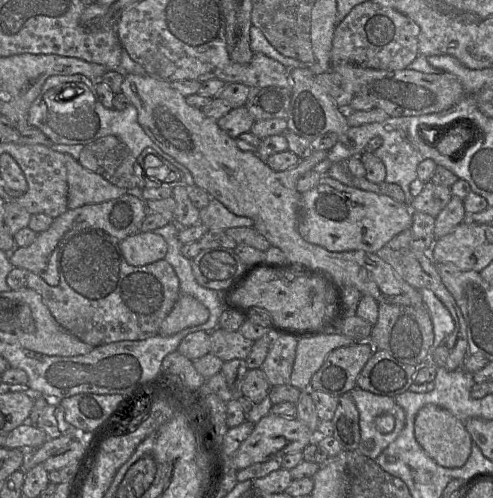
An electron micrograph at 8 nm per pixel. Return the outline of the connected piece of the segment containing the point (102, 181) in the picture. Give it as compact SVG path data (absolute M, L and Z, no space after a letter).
M71 155L64 156L67 167L68 209L106 202L127 194L127 189L117 187L101 175L86 169Z

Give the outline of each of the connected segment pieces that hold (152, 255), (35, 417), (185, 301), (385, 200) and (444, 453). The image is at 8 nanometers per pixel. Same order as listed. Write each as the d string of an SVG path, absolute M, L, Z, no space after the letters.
M153 231L137 232L119 242L120 250L128 264L143 266L165 258L167 242Z
M34 396L34 406L28 423L46 433L48 439L55 439L65 434L73 434L74 429L65 420L63 409L59 405L61 399Z
M181 294L173 309L162 322L158 335L170 336L187 327L205 323L208 309L189 294Z
M325 174L318 184L301 194L298 232L309 243L328 251L363 250L376 253L393 237L412 225L412 210L405 203L371 191L347 186Z
M433 404L425 405L416 414L414 436L425 453L438 465L446 468L462 467L468 460L473 445L464 422L455 418L447 410Z

